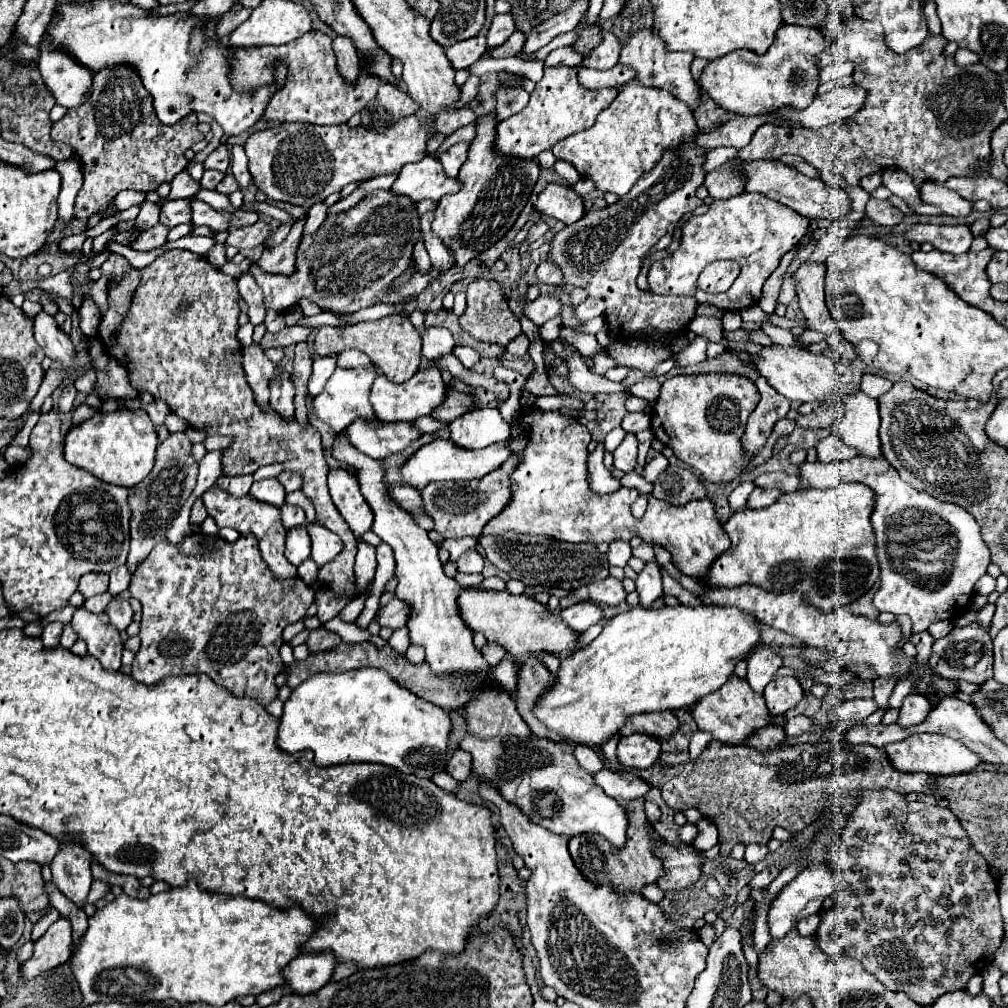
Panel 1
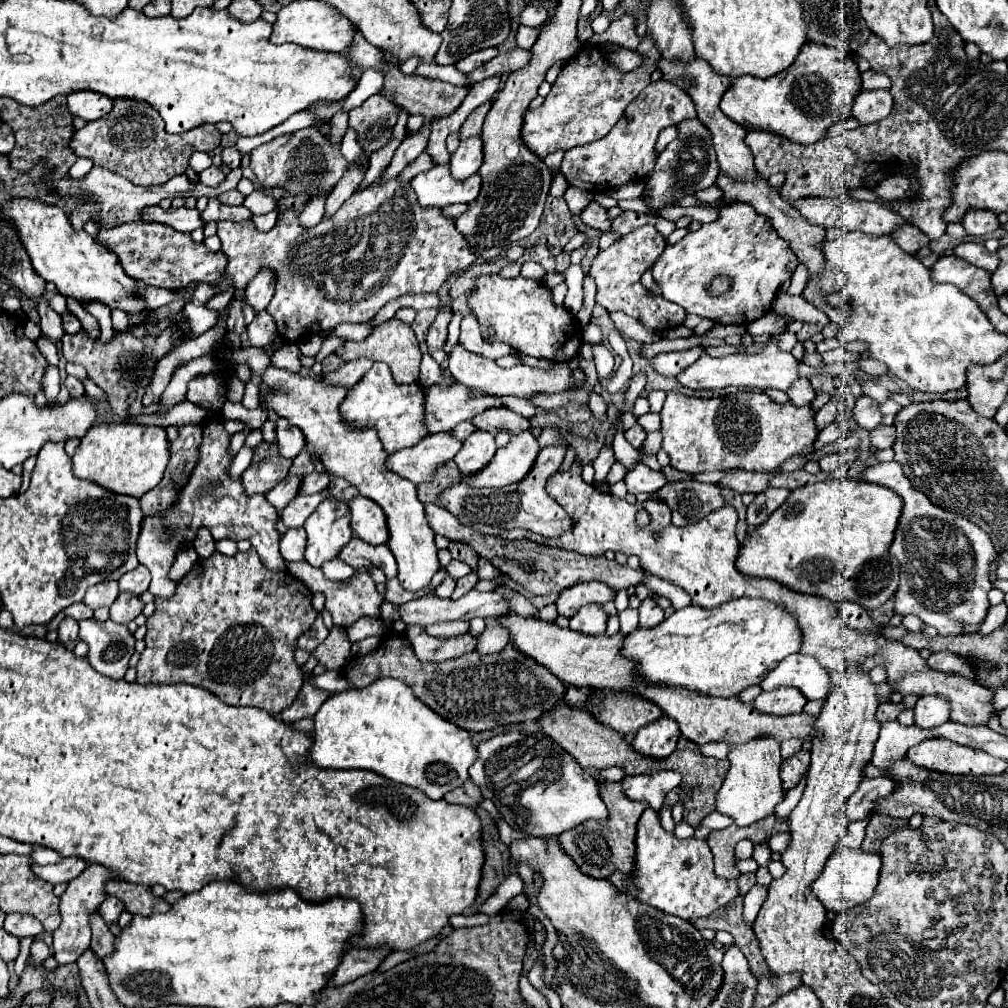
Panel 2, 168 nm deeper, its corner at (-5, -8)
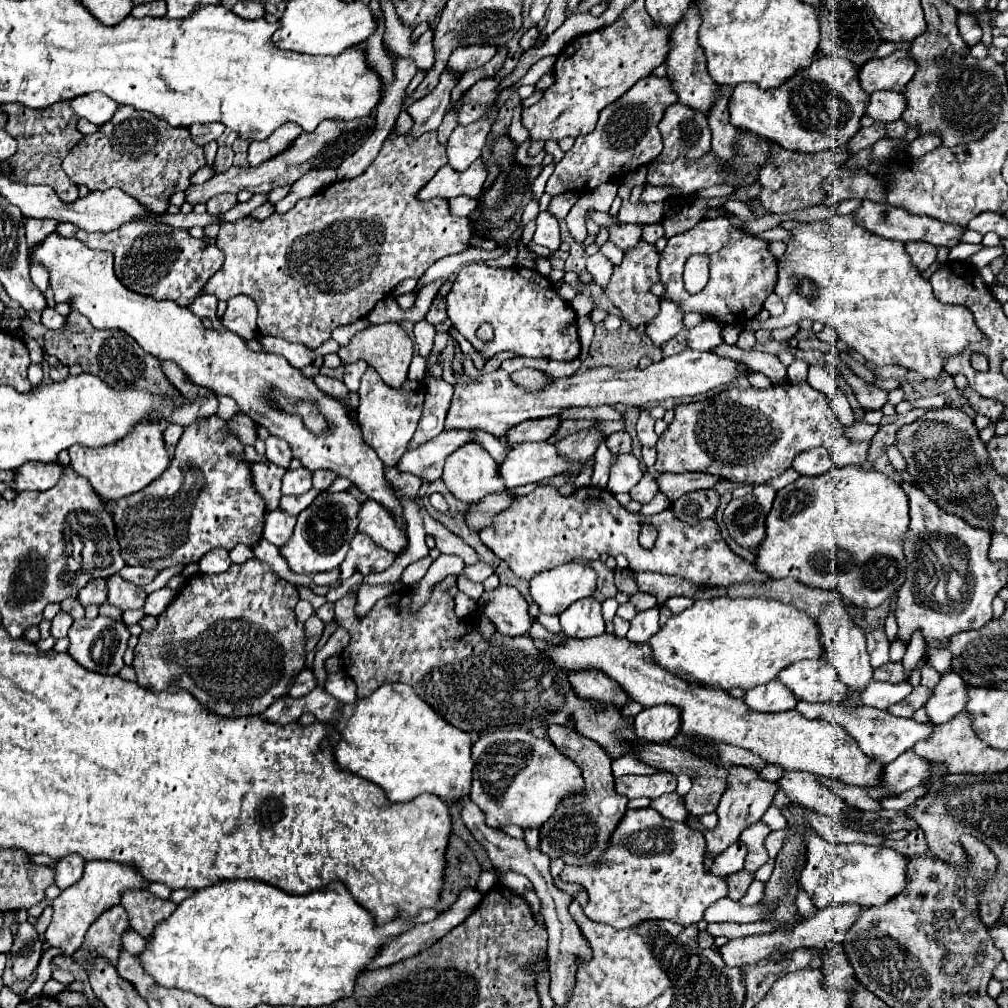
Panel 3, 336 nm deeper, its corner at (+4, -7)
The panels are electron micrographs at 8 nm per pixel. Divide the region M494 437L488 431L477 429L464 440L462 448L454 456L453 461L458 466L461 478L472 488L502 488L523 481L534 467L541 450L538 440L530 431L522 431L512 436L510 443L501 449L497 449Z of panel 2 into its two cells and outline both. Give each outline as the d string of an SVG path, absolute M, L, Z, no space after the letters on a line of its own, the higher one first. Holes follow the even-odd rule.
M477 429L464 440L462 448L453 459L458 466L461 478L472 478L491 463L491 459L494 458L497 451L494 437L488 431Z
M522 431L510 438L510 443L497 449L491 463L483 471L464 479L467 485L477 488L502 488L519 483L534 467L541 447L530 431Z

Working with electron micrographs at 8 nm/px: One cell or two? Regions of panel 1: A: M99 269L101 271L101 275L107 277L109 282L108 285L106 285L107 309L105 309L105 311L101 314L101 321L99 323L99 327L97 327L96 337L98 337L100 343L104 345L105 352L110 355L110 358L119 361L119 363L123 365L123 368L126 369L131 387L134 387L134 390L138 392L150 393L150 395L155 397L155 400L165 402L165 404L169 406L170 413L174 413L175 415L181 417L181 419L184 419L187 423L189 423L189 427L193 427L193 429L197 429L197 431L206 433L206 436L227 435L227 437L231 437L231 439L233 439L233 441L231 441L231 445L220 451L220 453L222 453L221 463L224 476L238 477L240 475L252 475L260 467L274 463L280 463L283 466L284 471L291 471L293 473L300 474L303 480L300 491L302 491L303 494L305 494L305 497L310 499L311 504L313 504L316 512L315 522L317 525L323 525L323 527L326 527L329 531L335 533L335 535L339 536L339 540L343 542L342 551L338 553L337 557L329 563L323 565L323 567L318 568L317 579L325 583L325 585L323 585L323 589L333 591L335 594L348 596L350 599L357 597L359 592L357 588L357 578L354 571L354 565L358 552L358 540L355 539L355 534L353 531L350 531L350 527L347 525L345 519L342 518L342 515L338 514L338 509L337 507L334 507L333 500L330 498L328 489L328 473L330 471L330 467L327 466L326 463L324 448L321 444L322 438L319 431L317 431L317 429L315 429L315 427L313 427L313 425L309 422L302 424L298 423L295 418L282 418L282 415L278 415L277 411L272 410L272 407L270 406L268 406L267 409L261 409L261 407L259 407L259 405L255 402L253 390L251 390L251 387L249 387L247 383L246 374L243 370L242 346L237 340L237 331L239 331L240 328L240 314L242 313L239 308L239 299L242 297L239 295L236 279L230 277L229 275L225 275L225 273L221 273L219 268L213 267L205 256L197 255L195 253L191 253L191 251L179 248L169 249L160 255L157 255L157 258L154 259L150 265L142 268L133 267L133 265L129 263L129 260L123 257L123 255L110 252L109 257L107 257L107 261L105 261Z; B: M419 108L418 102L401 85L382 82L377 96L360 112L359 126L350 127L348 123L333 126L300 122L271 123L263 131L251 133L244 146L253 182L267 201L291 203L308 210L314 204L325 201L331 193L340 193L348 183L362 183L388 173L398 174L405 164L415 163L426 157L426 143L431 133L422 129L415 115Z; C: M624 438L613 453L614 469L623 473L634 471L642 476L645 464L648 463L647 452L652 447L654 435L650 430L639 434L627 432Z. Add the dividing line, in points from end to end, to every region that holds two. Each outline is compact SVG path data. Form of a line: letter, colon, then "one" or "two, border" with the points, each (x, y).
A: one
B: two, border (414, 114), (409, 114), (385, 131), (380, 132), (368, 130), (360, 123)
C: two, border (636, 434), (638, 445), (634, 470)

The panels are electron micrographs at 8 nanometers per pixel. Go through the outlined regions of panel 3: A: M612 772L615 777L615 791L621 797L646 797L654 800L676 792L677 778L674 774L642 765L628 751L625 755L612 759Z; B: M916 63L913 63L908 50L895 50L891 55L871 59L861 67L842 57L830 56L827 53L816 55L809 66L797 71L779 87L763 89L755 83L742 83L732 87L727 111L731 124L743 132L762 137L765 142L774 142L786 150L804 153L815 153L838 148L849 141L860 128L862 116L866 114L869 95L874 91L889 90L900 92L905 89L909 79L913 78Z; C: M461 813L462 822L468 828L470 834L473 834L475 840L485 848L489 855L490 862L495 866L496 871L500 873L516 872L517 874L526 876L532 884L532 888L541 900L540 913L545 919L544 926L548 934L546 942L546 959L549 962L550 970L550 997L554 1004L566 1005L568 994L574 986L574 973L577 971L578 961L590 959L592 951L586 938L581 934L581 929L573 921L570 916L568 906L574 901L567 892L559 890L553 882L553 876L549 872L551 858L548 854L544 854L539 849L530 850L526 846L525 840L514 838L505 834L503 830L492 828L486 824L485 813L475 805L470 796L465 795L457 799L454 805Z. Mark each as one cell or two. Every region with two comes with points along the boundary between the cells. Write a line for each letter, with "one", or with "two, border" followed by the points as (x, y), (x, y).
A: two, border (659, 771), (650, 774), (627, 773), (615, 777)
B: two, border (858, 67), (857, 80), (860, 87), (868, 95)
C: one

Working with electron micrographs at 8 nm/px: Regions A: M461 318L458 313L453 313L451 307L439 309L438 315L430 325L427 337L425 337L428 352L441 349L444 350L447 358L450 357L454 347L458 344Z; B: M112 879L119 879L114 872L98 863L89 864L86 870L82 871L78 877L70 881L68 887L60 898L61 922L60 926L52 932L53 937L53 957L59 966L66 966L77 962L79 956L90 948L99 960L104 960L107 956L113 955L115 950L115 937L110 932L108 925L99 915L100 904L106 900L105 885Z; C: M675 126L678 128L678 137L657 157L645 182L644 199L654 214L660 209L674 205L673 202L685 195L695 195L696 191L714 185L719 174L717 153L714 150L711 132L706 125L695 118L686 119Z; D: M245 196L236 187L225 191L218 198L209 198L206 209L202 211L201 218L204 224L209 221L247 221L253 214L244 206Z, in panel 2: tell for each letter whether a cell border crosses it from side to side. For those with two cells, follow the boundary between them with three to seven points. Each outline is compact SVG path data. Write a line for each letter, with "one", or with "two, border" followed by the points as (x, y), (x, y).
A: two, border (453, 313), (448, 323), (443, 349)
B: two, border (98, 914), (96, 913), (90, 919), (90, 947)
C: one
D: two, border (216, 198), (224, 204), (243, 204)

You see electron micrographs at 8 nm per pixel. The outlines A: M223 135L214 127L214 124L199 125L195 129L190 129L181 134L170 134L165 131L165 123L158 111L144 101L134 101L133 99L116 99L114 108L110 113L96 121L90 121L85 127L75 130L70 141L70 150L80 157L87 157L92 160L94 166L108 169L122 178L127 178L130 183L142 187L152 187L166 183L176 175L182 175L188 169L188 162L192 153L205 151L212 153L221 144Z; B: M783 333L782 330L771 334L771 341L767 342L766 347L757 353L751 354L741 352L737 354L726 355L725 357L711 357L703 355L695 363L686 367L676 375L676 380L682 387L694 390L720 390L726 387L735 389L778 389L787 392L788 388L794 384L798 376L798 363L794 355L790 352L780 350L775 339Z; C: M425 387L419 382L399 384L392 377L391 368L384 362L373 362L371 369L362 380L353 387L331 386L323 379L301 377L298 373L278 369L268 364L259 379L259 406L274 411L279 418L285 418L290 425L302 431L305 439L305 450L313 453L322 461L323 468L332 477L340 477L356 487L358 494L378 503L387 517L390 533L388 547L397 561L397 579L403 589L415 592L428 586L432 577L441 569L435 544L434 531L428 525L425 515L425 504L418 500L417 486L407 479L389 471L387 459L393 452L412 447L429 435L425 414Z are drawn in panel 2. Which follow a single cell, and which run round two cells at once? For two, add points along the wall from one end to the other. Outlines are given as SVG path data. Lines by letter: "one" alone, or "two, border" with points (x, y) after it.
A: one
B: one
C: two, border (351, 388), (339, 405), (338, 410), (341, 416), (354, 426), (371, 426), (388, 455)

